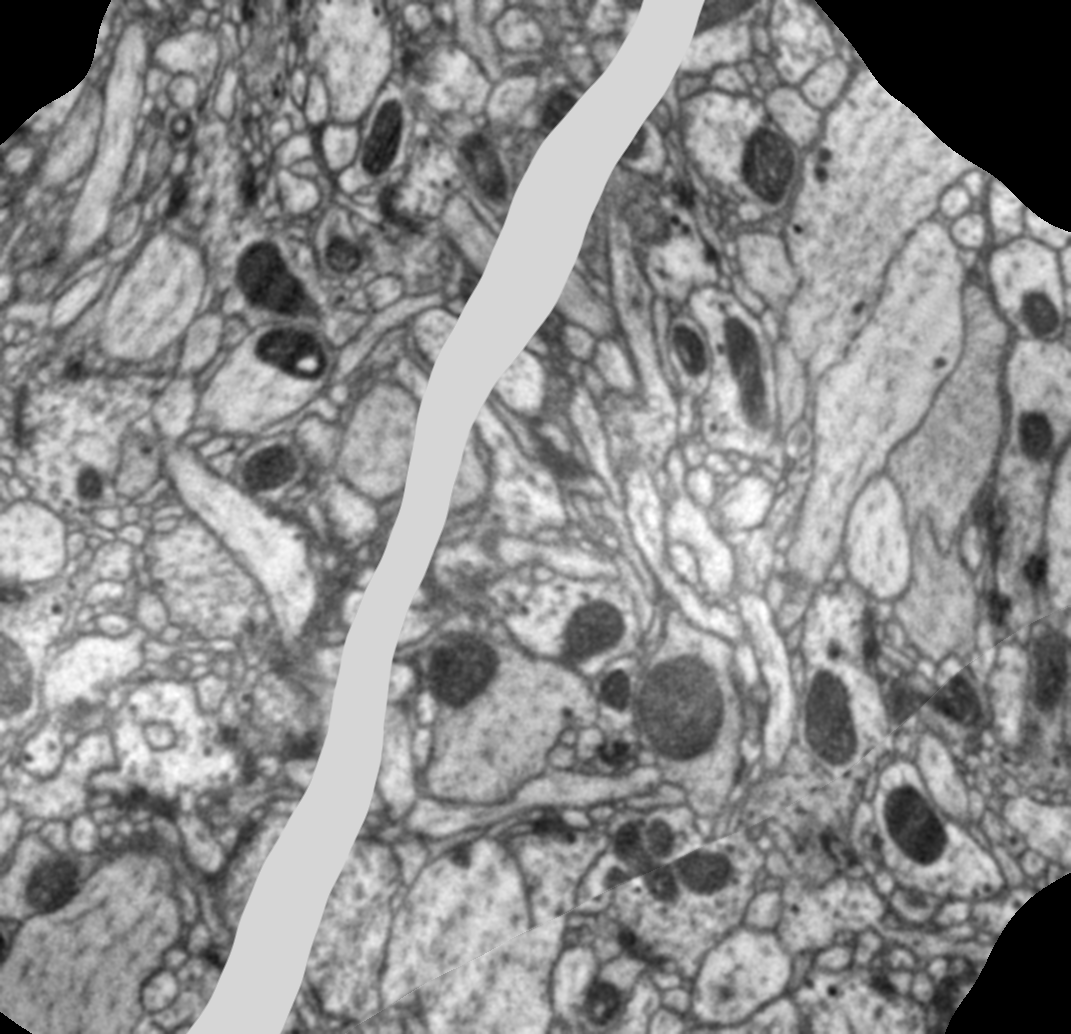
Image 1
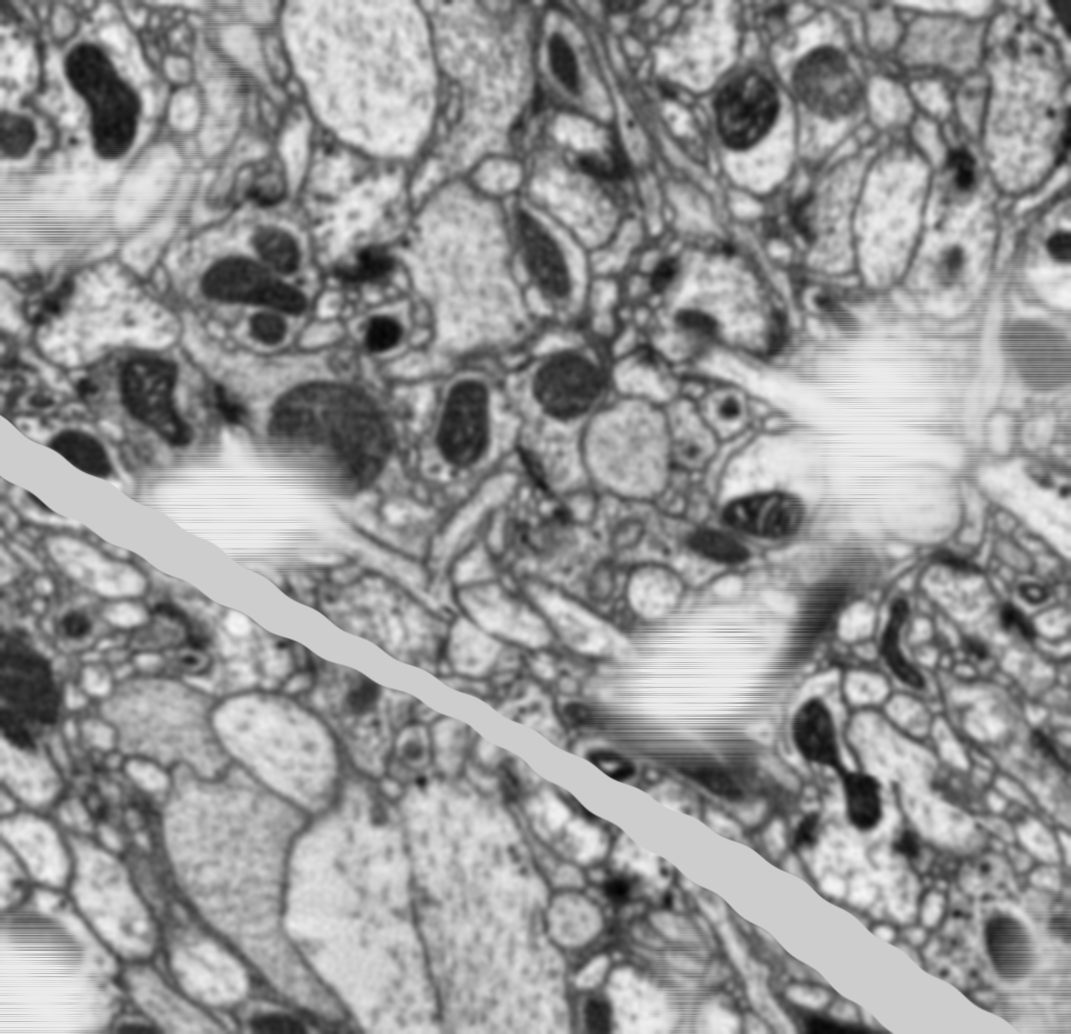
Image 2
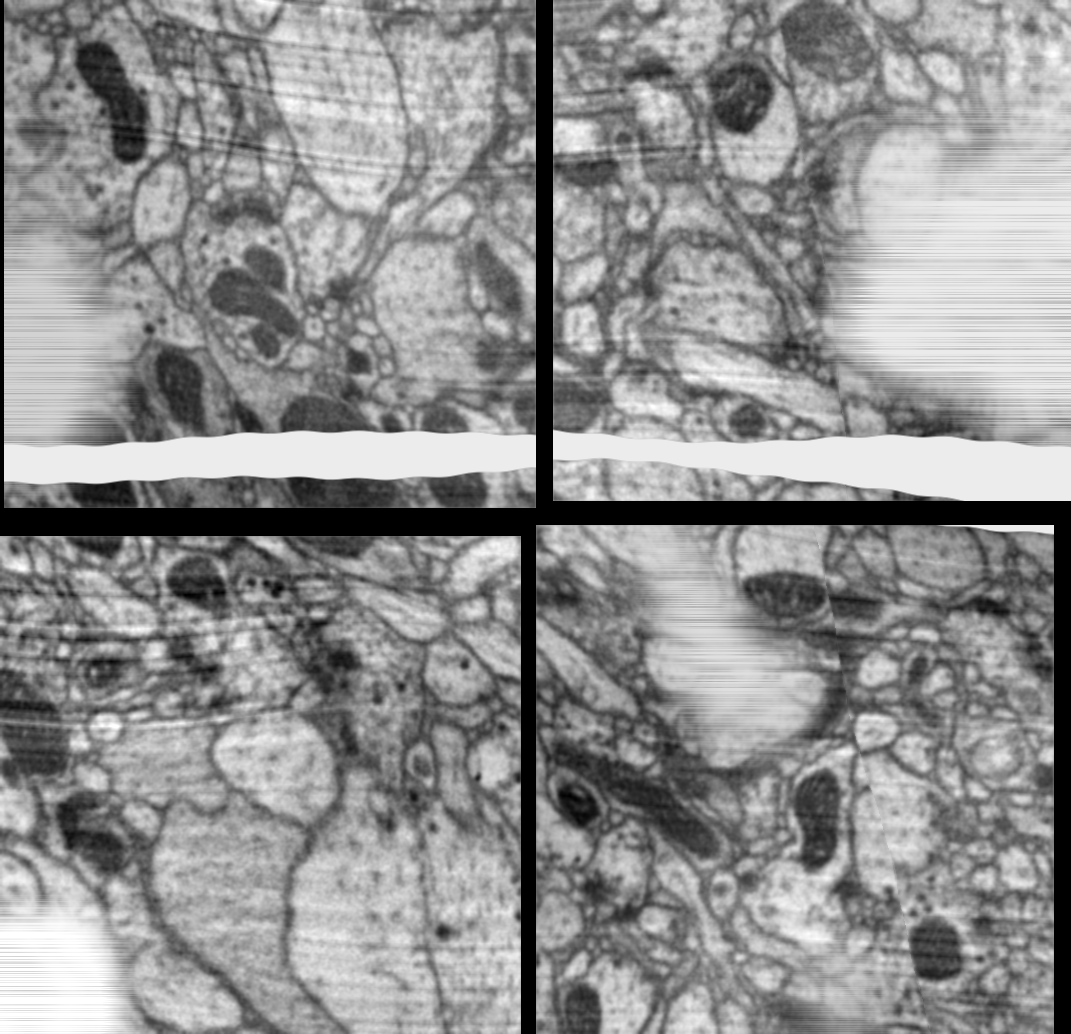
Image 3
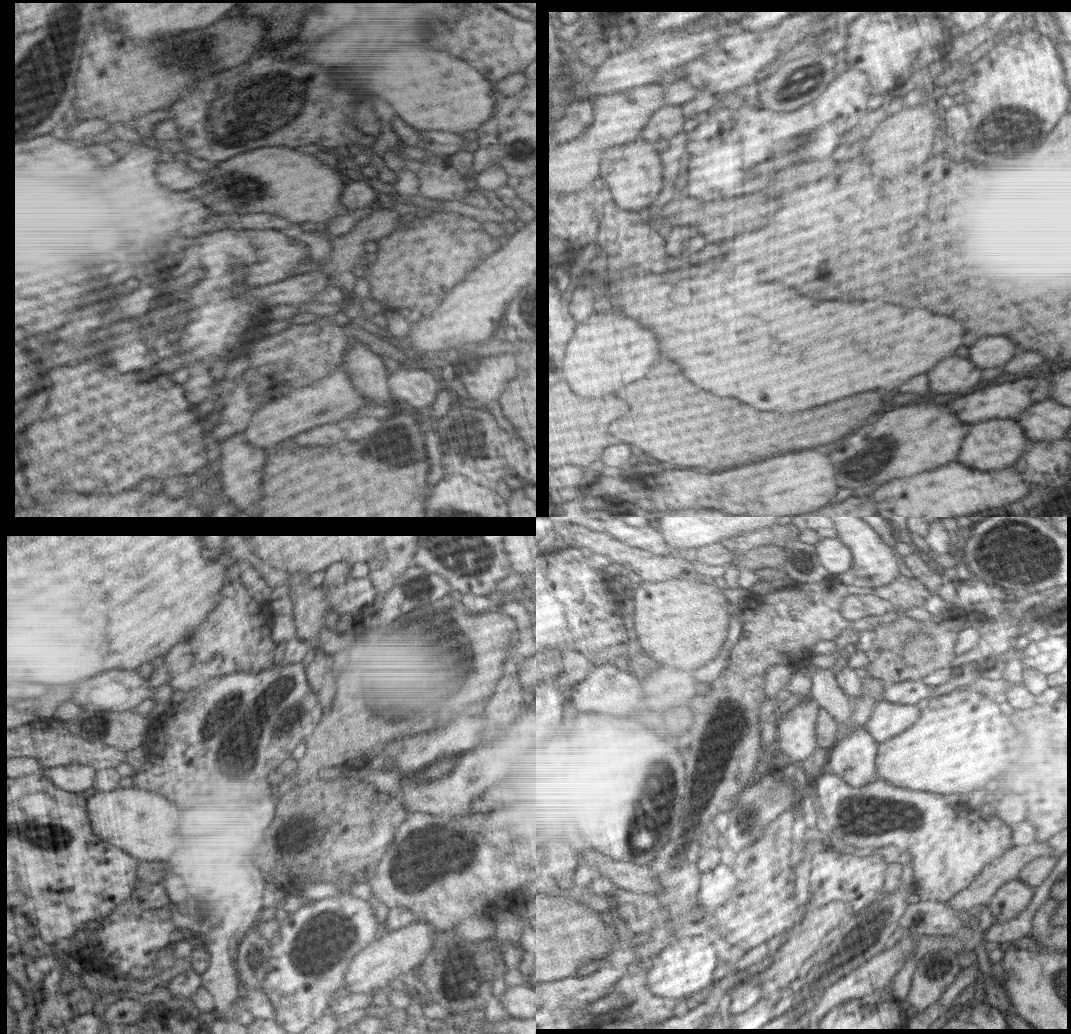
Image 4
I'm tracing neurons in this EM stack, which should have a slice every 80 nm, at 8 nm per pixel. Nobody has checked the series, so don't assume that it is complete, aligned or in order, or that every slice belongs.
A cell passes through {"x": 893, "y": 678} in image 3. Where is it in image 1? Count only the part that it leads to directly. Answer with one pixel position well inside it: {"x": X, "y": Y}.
{"x": 297, "y": 196}

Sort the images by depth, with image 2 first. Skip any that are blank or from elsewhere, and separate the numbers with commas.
2, 3, 4, 1

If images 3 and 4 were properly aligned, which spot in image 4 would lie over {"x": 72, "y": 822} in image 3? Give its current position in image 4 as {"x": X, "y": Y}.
{"x": 611, "y": 501}

